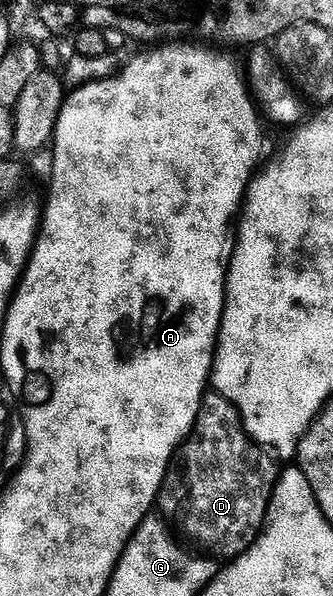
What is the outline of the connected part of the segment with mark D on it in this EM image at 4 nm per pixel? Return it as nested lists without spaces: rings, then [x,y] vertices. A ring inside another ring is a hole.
[[[221,394],[207,395],[203,410],[198,415],[198,424],[180,456],[182,469],[178,472],[178,485],[175,488],[167,487],[161,493],[156,515],[176,528],[178,524],[177,531],[180,536],[182,531],[181,539],[189,545],[191,556],[219,566],[225,565],[253,546],[266,526],[270,515],[270,499],[274,497],[274,487],[280,475],[279,465],[274,465],[273,459],[275,457],[267,449],[251,440],[246,427],[242,425],[242,415],[232,401],[226,400]]]

